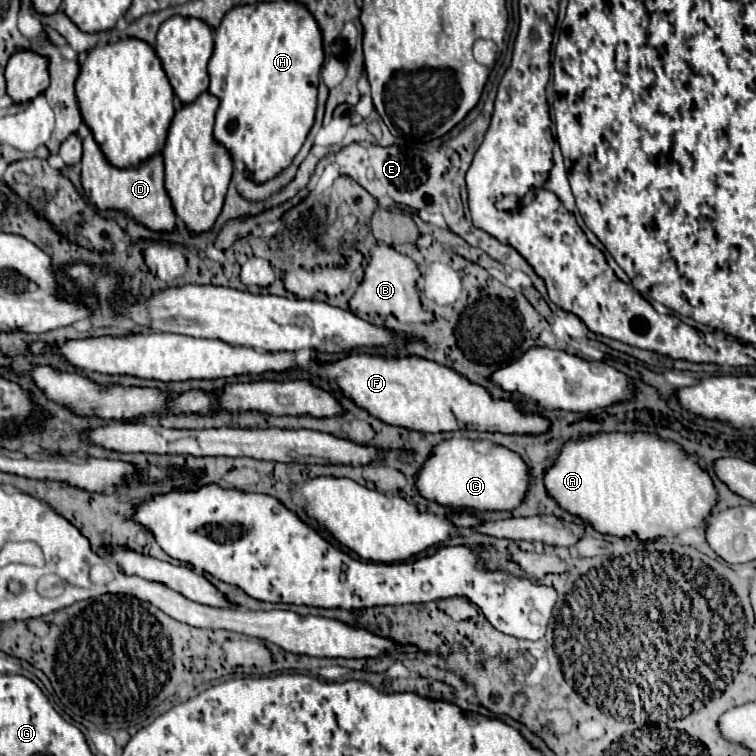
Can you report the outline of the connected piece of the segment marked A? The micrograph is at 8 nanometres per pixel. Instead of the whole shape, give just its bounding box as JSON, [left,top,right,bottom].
[544,430,718,542]

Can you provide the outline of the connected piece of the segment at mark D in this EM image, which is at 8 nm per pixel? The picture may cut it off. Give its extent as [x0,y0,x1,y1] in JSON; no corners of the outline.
[80,132,176,230]

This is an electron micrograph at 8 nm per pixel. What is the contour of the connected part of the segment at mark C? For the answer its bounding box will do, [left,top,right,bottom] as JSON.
[416,438,528,510]

